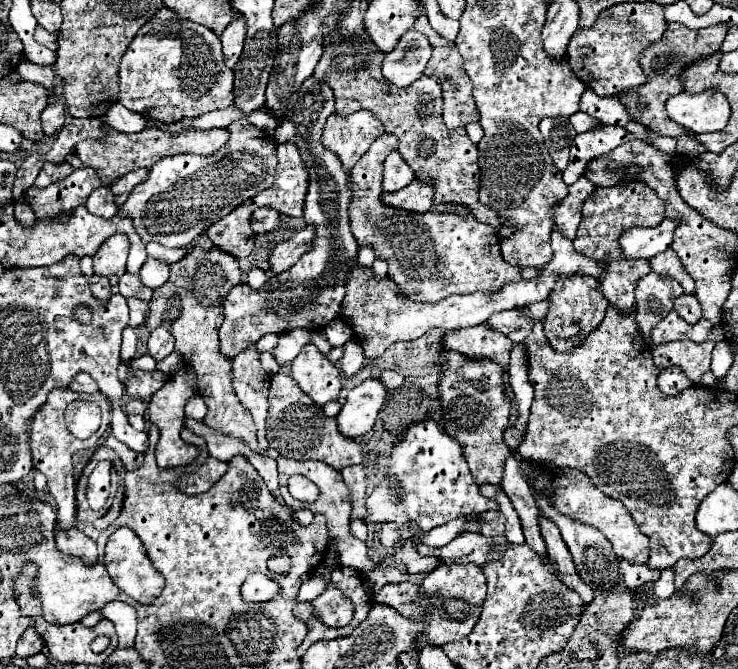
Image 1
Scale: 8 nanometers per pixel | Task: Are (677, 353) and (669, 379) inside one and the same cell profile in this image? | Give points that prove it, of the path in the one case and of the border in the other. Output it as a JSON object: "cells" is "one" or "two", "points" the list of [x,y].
{"cells":"two","points":[[660,371],[674,366],[681,367],[683,373],[694,384]]}

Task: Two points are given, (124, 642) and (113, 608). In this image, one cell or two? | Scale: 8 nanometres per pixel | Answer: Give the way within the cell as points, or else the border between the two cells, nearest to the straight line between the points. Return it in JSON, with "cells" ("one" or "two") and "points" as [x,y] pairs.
{"cells":"one","points":[[127,625]]}

